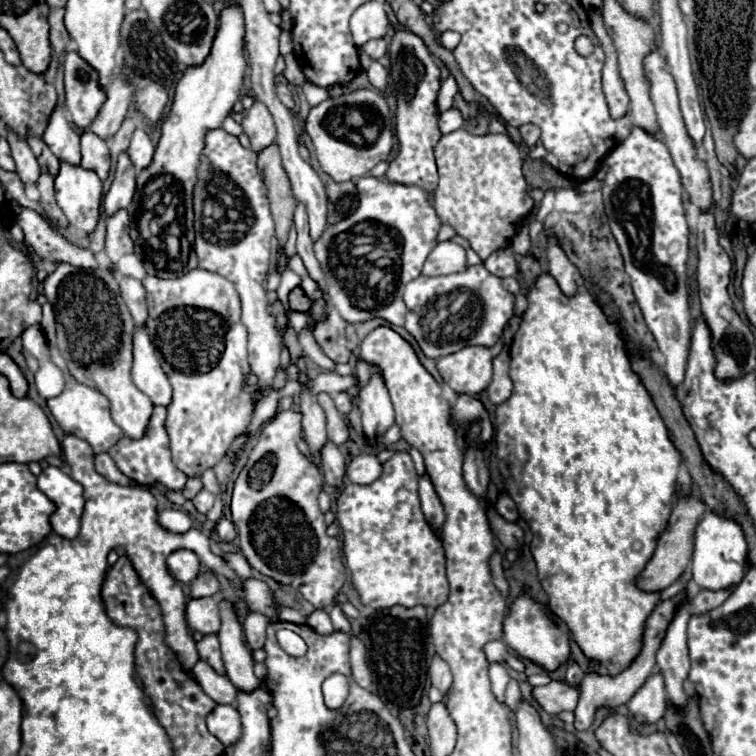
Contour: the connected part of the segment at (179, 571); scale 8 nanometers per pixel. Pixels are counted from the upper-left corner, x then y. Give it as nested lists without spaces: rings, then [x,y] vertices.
[[[178,549],[168,557],[168,569],[174,575],[174,579],[178,579],[182,583],[190,583],[196,579],[196,575],[200,571],[200,561],[198,561],[196,553],[192,553],[188,549]]]

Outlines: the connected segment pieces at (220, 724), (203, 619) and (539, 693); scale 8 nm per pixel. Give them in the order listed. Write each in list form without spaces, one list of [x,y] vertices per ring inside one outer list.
[[[216,705],[214,711],[206,717],[208,731],[222,741],[222,745],[230,747],[240,739],[240,713],[234,705]]]
[[[200,597],[190,599],[186,605],[186,621],[192,631],[200,631],[202,635],[218,633],[220,629],[220,611],[216,597]]]
[[[552,679],[548,685],[534,687],[532,695],[550,715],[558,715],[560,711],[574,711],[578,703],[578,689],[556,679]]]

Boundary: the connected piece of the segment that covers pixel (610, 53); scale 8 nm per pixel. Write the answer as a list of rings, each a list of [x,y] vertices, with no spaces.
[[[592,9],[590,11],[590,23],[592,23],[592,29],[596,33],[596,37],[600,39],[602,43],[602,49],[604,49],[604,69],[602,69],[602,87],[604,87],[604,95],[606,95],[606,101],[608,101],[608,107],[610,107],[610,113],[614,119],[622,117],[626,111],[628,111],[628,93],[624,89],[624,81],[618,73],[618,61],[616,61],[616,49],[614,49],[614,43],[610,39],[610,35],[606,33],[604,29],[604,23],[602,23],[602,13],[600,9]]]

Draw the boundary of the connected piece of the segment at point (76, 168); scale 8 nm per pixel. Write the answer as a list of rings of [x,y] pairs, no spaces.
[[[60,161],[58,175],[54,177],[54,189],[56,189],[56,201],[64,211],[66,219],[70,221],[73,234],[84,237],[90,231],[94,231],[100,217],[100,201],[102,201],[102,181],[96,177],[96,173],[84,169],[82,165]]]

